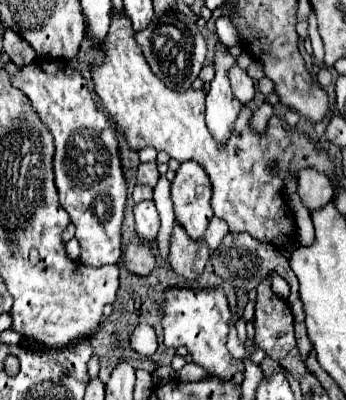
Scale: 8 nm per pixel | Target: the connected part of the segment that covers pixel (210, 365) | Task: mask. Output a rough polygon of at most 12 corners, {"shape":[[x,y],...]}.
{"shape":[[170,288],[164,344],[186,346],[212,378],[244,370],[226,348],[222,288]]}

